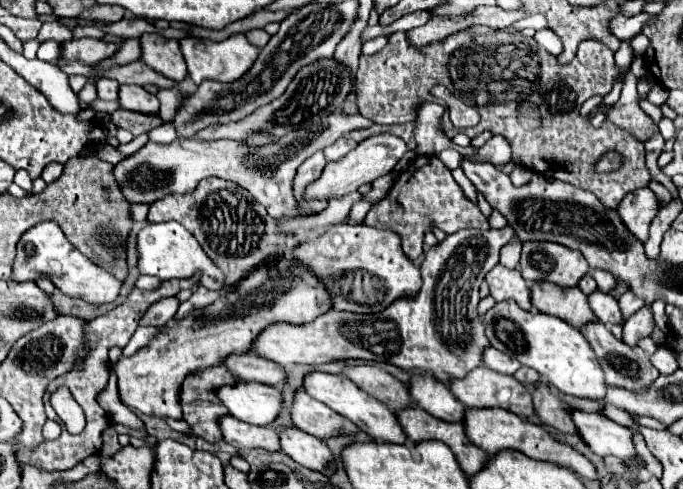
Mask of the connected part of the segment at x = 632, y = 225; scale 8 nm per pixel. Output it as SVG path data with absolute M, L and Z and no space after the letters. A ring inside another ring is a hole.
M648 185L626 195L622 199L622 203L618 205L618 213L620 213L622 221L626 223L626 227L634 235L638 235L638 239L642 239L642 241L648 239L648 227L650 227L652 219L656 217L658 209L660 209L658 197L654 195L654 191Z

